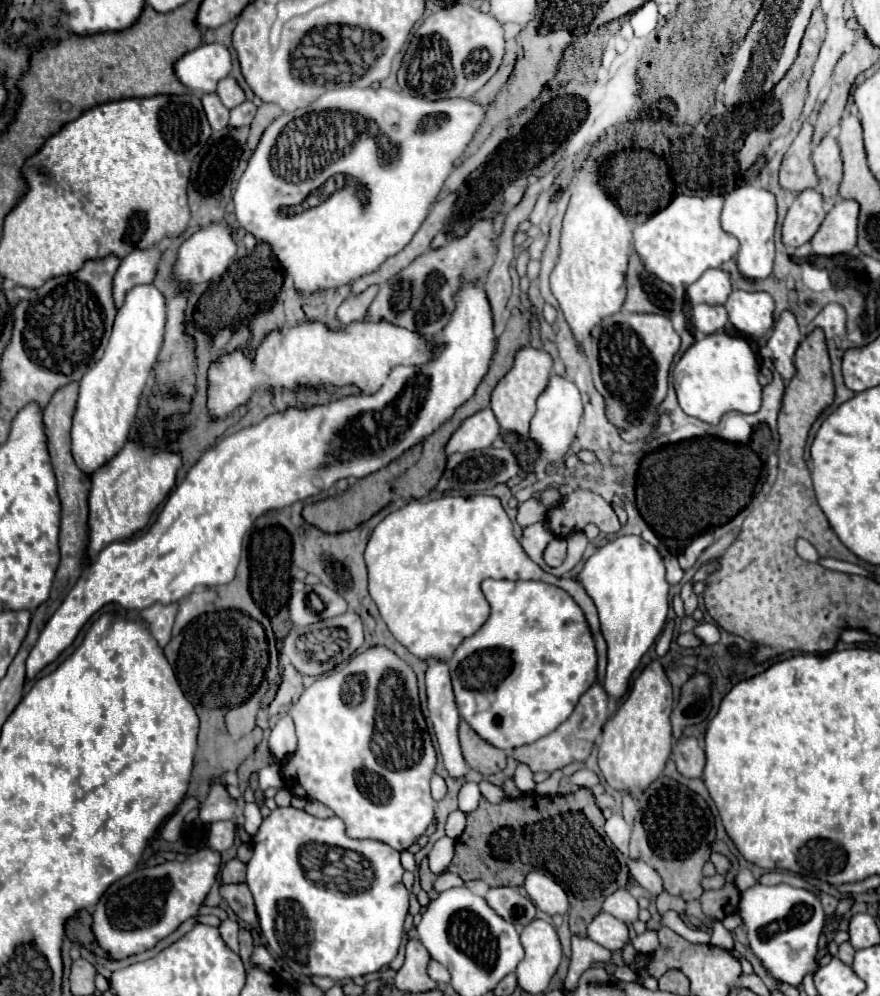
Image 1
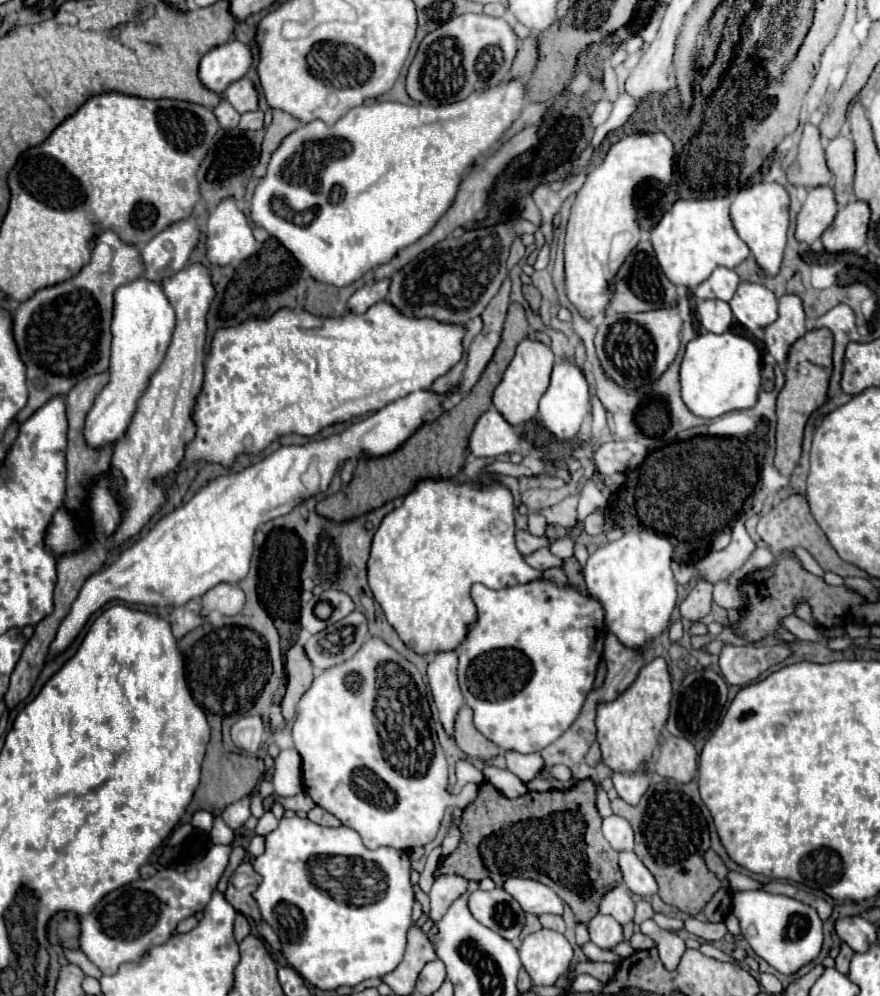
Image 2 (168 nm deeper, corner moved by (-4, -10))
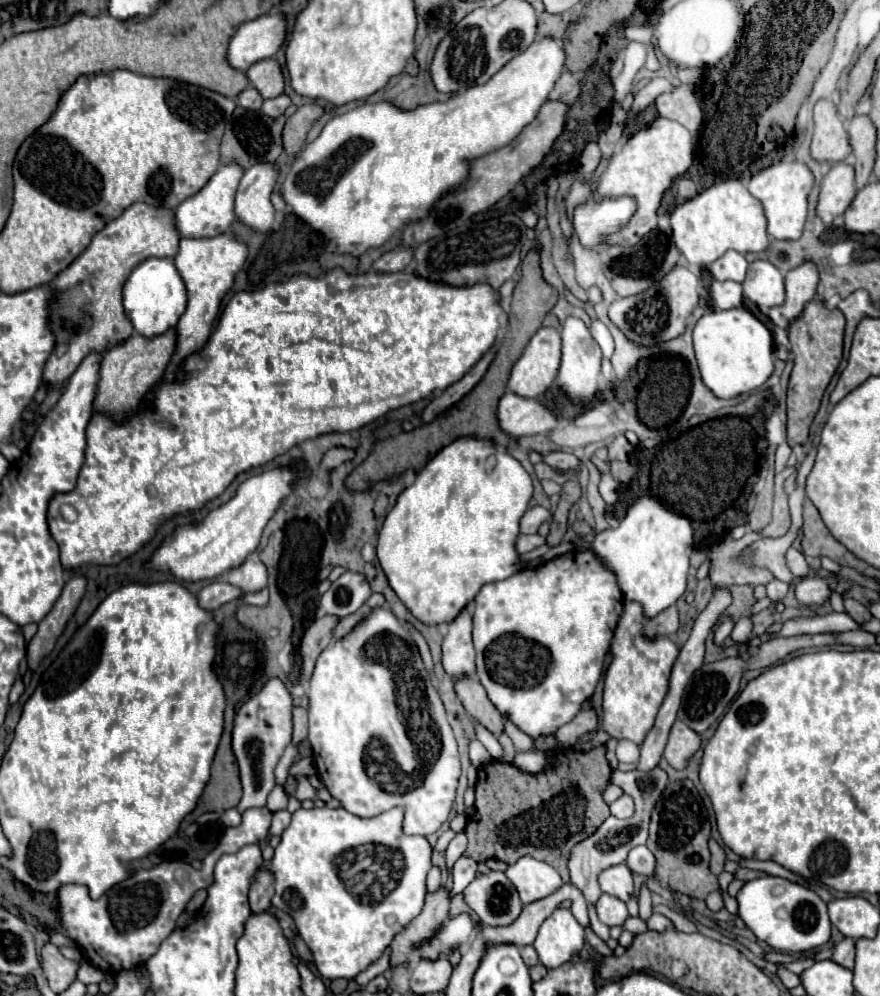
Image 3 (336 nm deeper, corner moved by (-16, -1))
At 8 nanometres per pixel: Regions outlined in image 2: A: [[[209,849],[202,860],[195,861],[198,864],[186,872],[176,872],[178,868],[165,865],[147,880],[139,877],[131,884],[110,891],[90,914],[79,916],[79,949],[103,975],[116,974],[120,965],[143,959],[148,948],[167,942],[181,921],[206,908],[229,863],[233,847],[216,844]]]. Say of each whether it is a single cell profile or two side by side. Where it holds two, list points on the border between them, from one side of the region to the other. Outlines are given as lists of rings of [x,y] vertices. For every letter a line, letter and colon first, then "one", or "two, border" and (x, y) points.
A: one

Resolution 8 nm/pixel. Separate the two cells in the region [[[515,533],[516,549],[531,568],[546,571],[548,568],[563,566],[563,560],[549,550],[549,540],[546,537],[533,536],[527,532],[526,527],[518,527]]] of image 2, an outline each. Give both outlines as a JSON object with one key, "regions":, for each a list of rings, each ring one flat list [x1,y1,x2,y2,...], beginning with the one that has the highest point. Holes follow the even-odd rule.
{"regions":[[[518,527,515,533,516,549,522,555,532,555,537,548,549,547,549,540,546,537,533,536,527,532,526,527]],[[549,547,537,548,532,555,523,555,523,560,527,562,531,568,546,571,548,568,561,568,563,560,557,558,550,550]]]}

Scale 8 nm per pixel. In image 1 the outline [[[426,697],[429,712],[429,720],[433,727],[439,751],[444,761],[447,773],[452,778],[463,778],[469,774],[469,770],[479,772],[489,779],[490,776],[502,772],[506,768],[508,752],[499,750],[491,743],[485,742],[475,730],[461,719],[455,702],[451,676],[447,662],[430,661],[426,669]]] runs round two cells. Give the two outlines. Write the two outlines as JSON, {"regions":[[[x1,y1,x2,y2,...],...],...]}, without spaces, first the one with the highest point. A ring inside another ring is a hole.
{"regions":[[[430,661,429,668,426,669,426,697,429,712,429,720,433,727,436,740,438,741,439,751,444,761,447,773,452,778,463,778,469,774,471,768,468,767,464,756,462,755,461,744,459,741,459,725,461,716,455,702,451,676,449,675,449,667,447,662]],[[463,720,460,721,459,725,459,741,464,761,471,770,479,772,489,779,490,776,502,772,506,768,508,752,499,750,491,743,485,742]]]}

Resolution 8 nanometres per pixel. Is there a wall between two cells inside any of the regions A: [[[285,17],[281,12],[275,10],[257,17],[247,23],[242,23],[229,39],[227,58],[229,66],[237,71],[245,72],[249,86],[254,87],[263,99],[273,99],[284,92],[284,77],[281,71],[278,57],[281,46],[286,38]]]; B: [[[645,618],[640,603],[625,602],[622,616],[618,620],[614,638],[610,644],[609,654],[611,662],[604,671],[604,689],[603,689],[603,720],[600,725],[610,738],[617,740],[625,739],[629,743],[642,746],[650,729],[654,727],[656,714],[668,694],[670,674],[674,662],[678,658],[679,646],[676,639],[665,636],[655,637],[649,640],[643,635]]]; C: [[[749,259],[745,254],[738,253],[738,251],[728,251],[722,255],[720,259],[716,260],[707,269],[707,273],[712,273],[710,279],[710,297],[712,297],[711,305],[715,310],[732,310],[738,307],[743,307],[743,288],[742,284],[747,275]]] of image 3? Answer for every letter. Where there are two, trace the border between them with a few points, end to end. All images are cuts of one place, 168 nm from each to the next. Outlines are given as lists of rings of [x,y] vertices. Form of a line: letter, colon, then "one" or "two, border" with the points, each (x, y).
A: two, border (275, 58), (264, 58), (254, 62), (244, 71)
B: one
C: two, border (712, 280), (731, 280), (740, 283)

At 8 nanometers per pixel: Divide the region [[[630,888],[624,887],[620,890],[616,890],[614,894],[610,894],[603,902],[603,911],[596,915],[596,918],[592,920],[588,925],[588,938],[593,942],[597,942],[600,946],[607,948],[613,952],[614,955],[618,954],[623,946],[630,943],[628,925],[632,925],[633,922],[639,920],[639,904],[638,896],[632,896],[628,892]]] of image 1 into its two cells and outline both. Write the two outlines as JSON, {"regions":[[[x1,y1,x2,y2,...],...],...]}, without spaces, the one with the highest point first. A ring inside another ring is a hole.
{"regions":[[[624,887,610,894,603,902,603,912,612,914,627,925,632,925,639,920,639,904,638,896,632,896,629,890,630,888]],[[600,912,588,925,588,938,600,946,618,954,623,946,630,943,628,925,612,914]]]}

